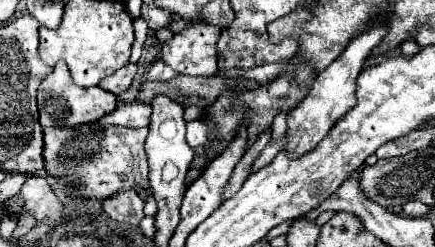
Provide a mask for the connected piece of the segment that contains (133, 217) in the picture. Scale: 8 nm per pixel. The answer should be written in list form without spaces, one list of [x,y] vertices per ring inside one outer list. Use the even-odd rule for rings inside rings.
[[[133,190],[115,194],[113,198],[105,200],[103,202],[103,210],[113,220],[129,222],[133,226],[137,226],[145,218],[145,214],[143,214],[143,198],[137,192],[133,192]]]

